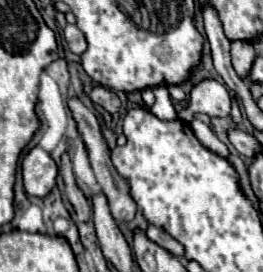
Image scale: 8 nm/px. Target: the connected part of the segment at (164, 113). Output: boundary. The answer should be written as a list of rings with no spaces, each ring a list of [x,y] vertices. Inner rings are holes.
[[[162,85],[162,87],[154,87],[152,91],[156,95],[156,103],[150,107],[150,111],[162,121],[174,121],[176,119],[176,109],[172,105],[168,89]]]

